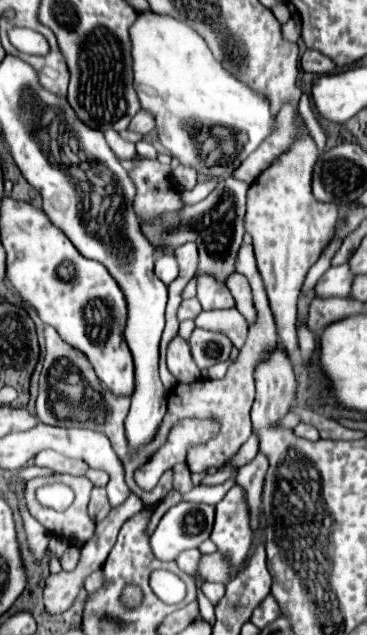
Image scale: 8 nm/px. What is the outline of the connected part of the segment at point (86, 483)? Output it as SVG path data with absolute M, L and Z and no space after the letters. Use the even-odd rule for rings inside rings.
M58 474L58 476L48 476L48 478L34 478L26 484L26 504L30 514L52 534L52 536L62 536L66 540L78 540L78 544L84 544L86 540L90 540L94 536L94 528L96 524L92 522L92 518L88 516L88 500L90 500L90 490L92 490L92 482L86 476L68 476L68 474ZM54 482L62 482L66 486L70 486L76 494L74 504L70 504L66 510L56 512L56 510L48 510L46 506L42 506L36 500L36 490L44 484L54 484Z

